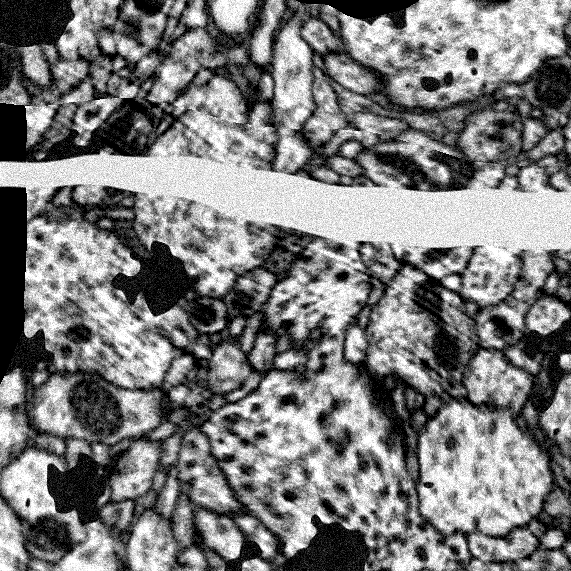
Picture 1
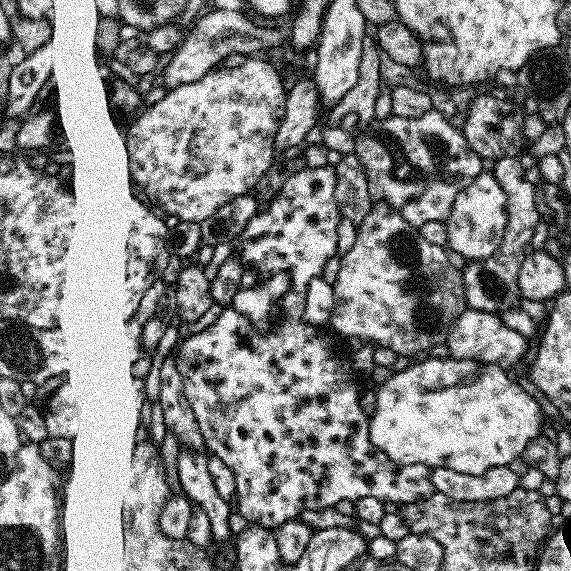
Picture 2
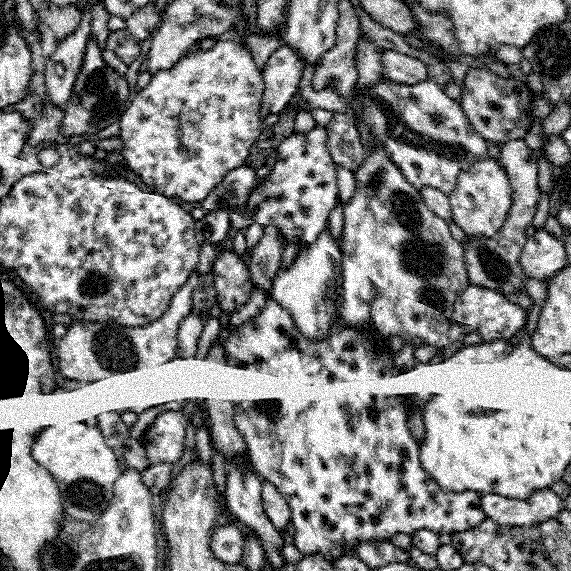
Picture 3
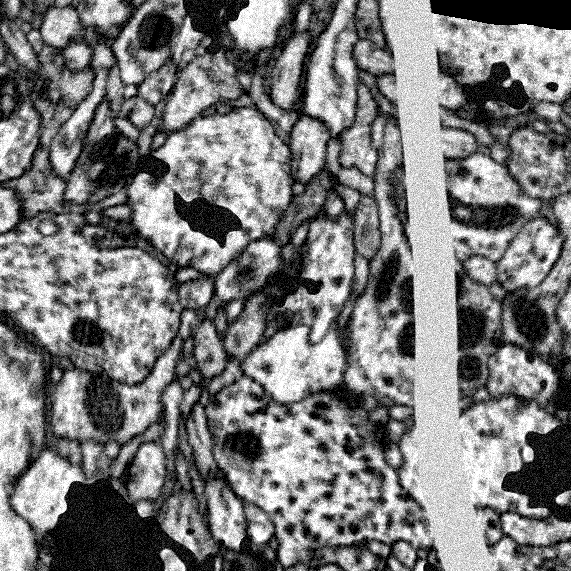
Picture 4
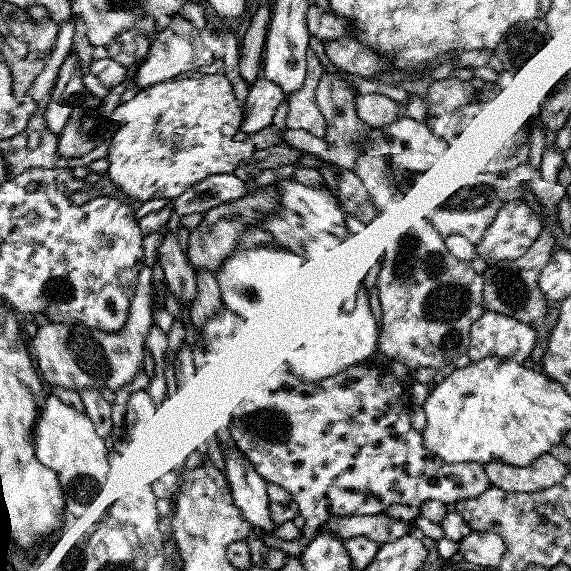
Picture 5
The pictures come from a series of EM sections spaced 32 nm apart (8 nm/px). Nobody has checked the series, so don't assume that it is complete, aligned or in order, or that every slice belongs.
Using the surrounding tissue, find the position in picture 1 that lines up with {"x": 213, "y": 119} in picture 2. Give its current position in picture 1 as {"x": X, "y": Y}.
{"x": 213, "y": 143}

